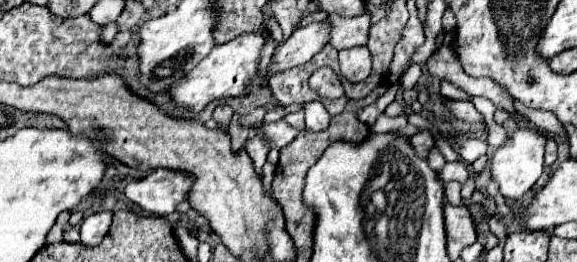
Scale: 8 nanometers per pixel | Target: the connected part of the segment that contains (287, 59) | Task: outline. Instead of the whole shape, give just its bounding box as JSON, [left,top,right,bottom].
[268,19,332,75]

